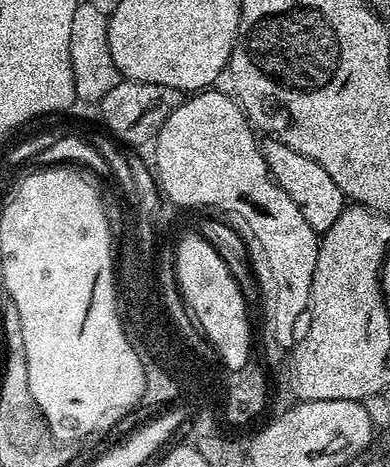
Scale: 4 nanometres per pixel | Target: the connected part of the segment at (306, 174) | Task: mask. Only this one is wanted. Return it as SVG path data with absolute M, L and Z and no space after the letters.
M263 139L261 146L264 162L268 166L272 178L278 183L280 190L284 190L284 194L288 194L288 198L292 198L292 202L296 202L296 206L300 206L300 210L304 214L304 222L308 222L308 226L312 226L314 232L319 234L327 232L332 226L332 222L336 222L336 218L340 218L344 207L344 197L340 186L336 186L336 182L332 182L328 170L324 170L324 166L320 166L320 162L312 162L312 158L304 158L304 154L296 154L296 150L292 150L292 146L284 146L284 142L279 140Z

